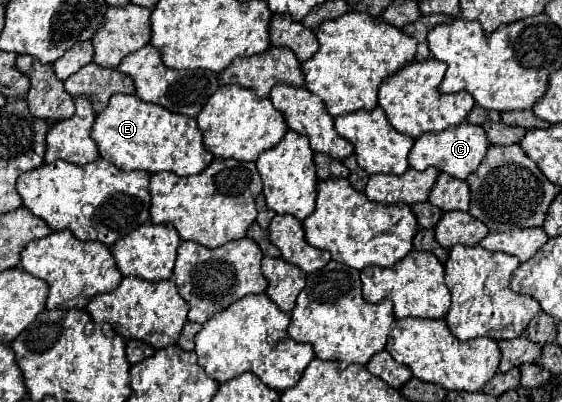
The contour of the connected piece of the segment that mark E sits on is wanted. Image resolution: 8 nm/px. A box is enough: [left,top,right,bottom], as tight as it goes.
[92,94,212,176]

